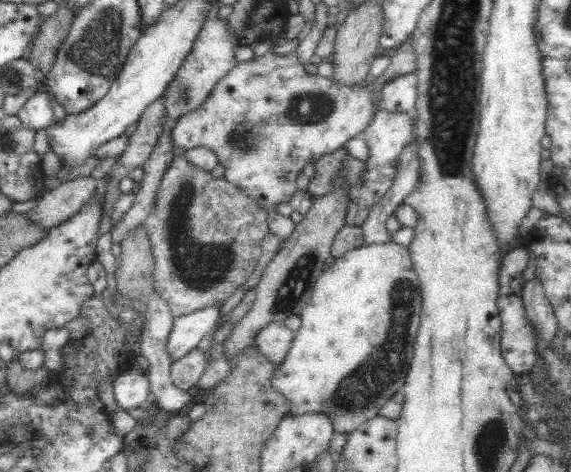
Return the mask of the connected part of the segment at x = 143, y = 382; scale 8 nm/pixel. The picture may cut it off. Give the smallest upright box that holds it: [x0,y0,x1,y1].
[112,367,152,410]

